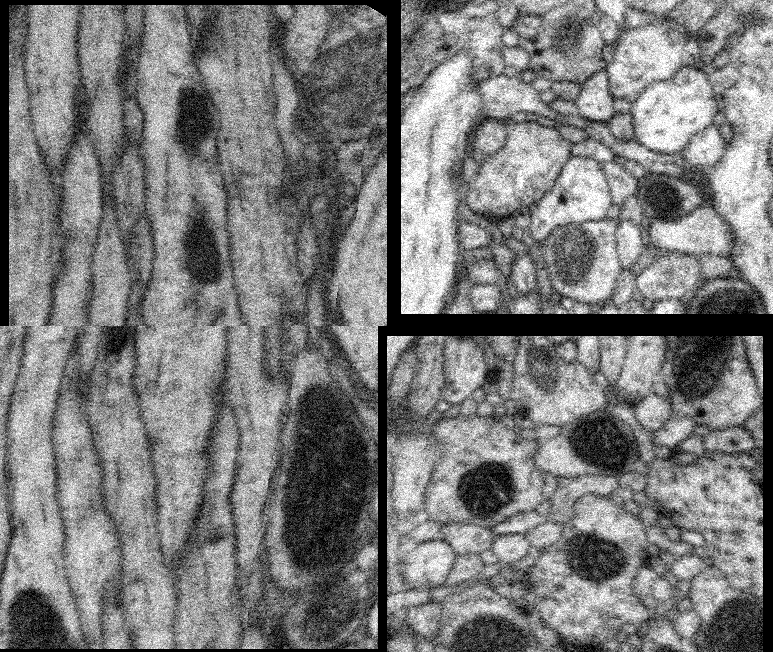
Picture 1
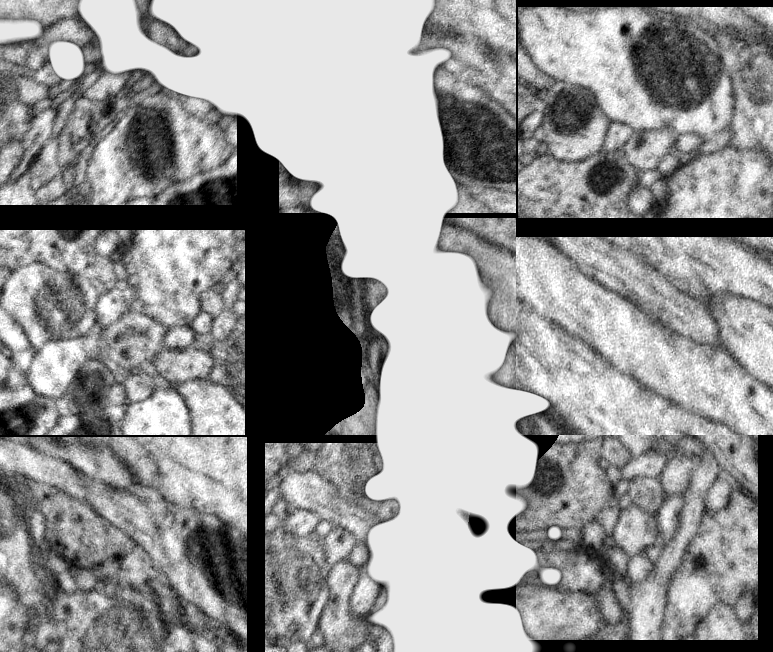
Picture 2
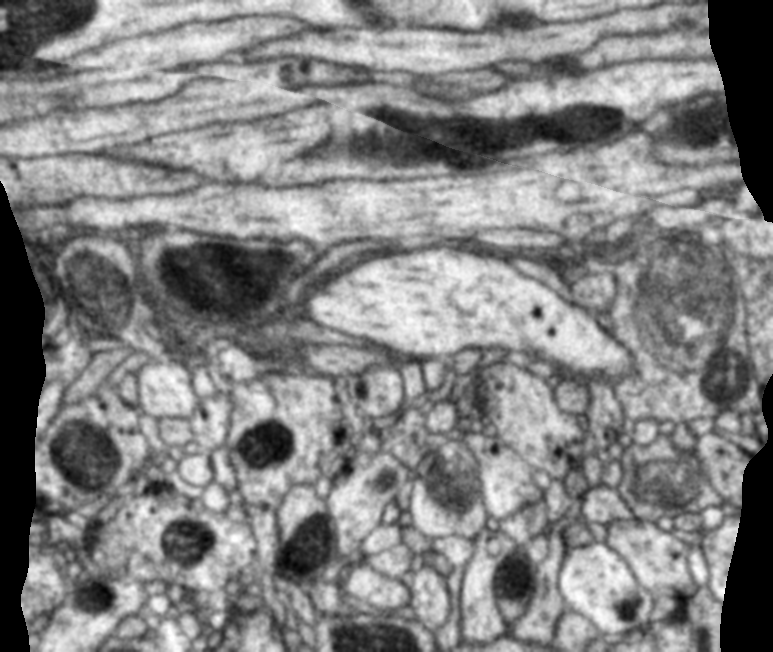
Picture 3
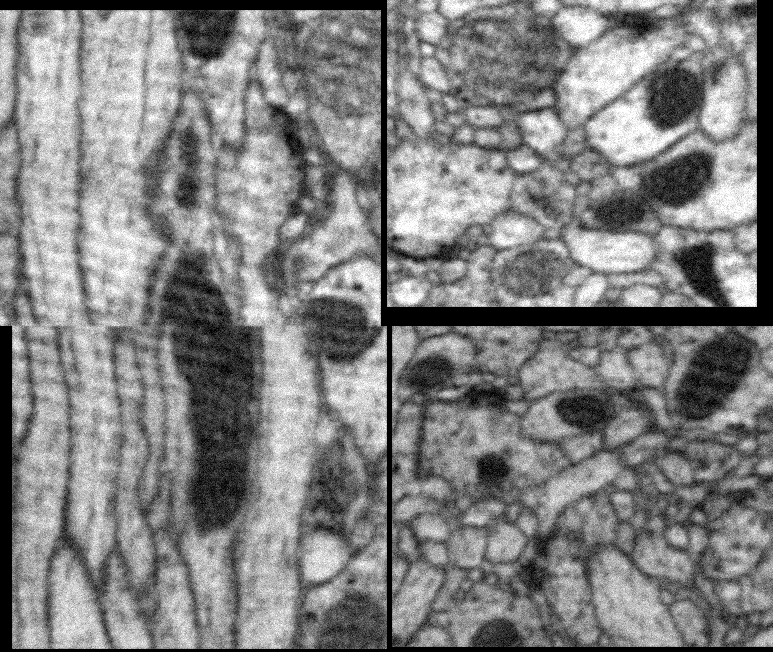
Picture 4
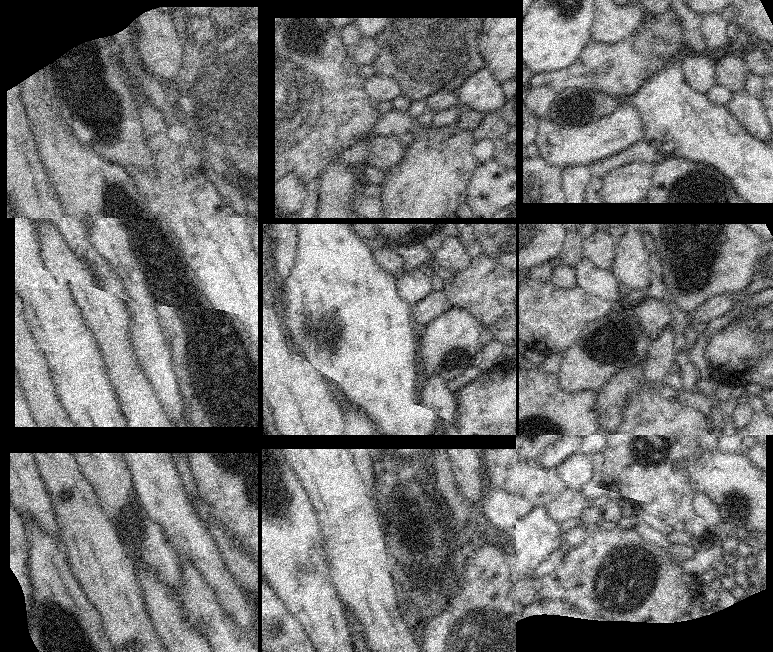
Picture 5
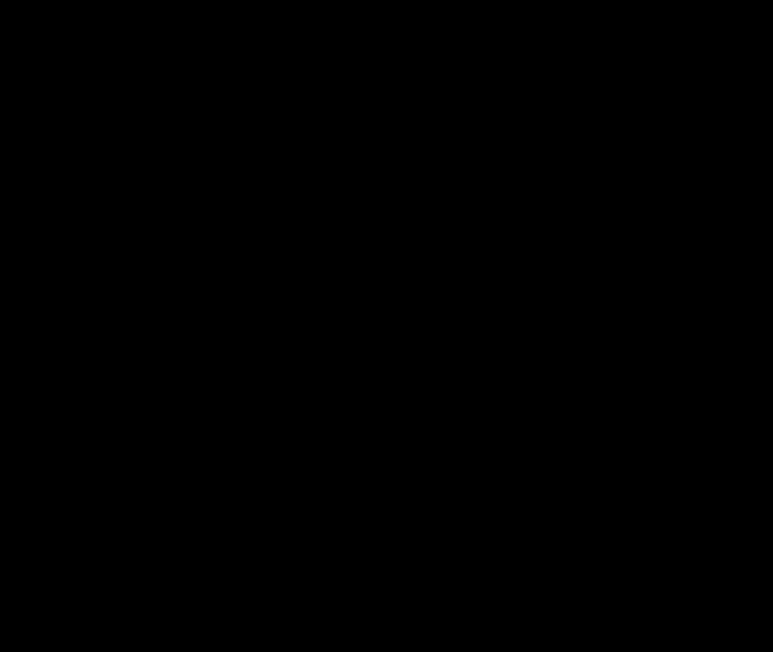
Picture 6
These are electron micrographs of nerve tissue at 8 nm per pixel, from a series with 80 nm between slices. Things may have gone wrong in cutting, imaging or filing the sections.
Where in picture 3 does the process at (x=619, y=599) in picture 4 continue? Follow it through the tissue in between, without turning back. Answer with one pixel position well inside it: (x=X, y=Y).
(x=91, y=611)

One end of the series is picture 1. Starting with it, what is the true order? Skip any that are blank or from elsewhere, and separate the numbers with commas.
1, 3, 5, 4, 2

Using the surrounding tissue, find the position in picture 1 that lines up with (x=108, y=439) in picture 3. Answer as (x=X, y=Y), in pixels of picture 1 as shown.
(x=467, y=620)

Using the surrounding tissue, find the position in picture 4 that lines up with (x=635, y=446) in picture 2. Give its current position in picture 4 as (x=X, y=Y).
(x=430, y=581)

